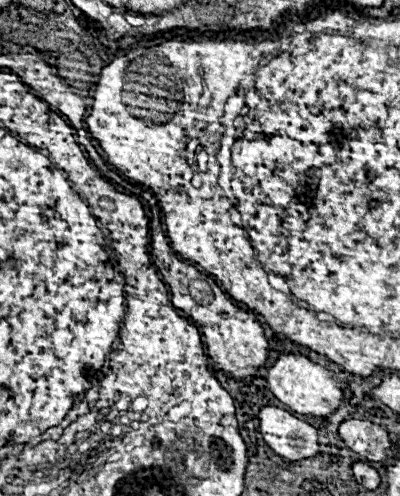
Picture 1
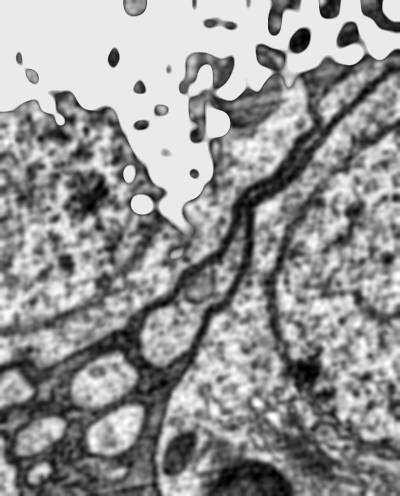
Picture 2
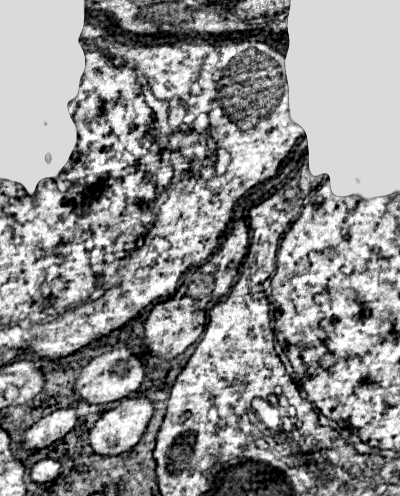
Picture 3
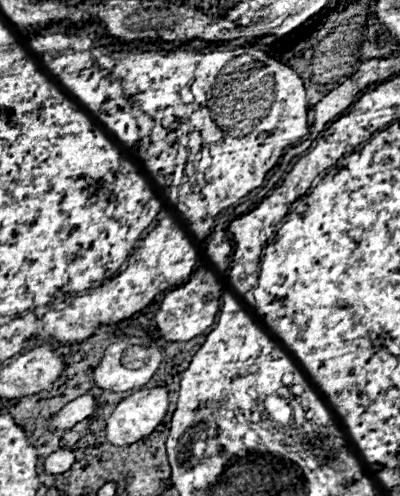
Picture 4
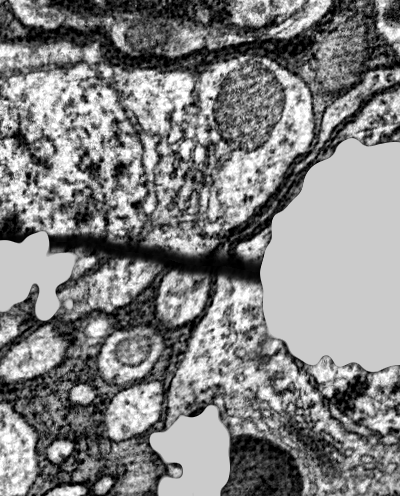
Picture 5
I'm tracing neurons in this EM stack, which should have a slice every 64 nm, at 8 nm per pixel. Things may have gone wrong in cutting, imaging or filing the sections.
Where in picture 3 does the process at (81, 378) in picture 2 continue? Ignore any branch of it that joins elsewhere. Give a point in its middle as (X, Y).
(99, 384)

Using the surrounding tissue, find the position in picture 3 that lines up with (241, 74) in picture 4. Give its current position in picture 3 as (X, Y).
(250, 67)

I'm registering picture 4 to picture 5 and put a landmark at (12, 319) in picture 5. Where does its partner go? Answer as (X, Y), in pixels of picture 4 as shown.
(18, 330)

